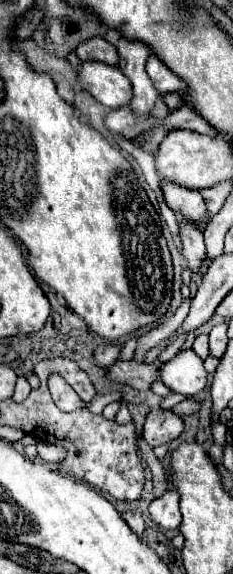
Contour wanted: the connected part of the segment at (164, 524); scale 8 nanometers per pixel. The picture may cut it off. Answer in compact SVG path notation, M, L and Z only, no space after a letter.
M169 490L161 498L153 500L149 504L149 516L163 530L177 530L179 524L181 524L181 512L179 512L179 496L177 496L177 492Z

